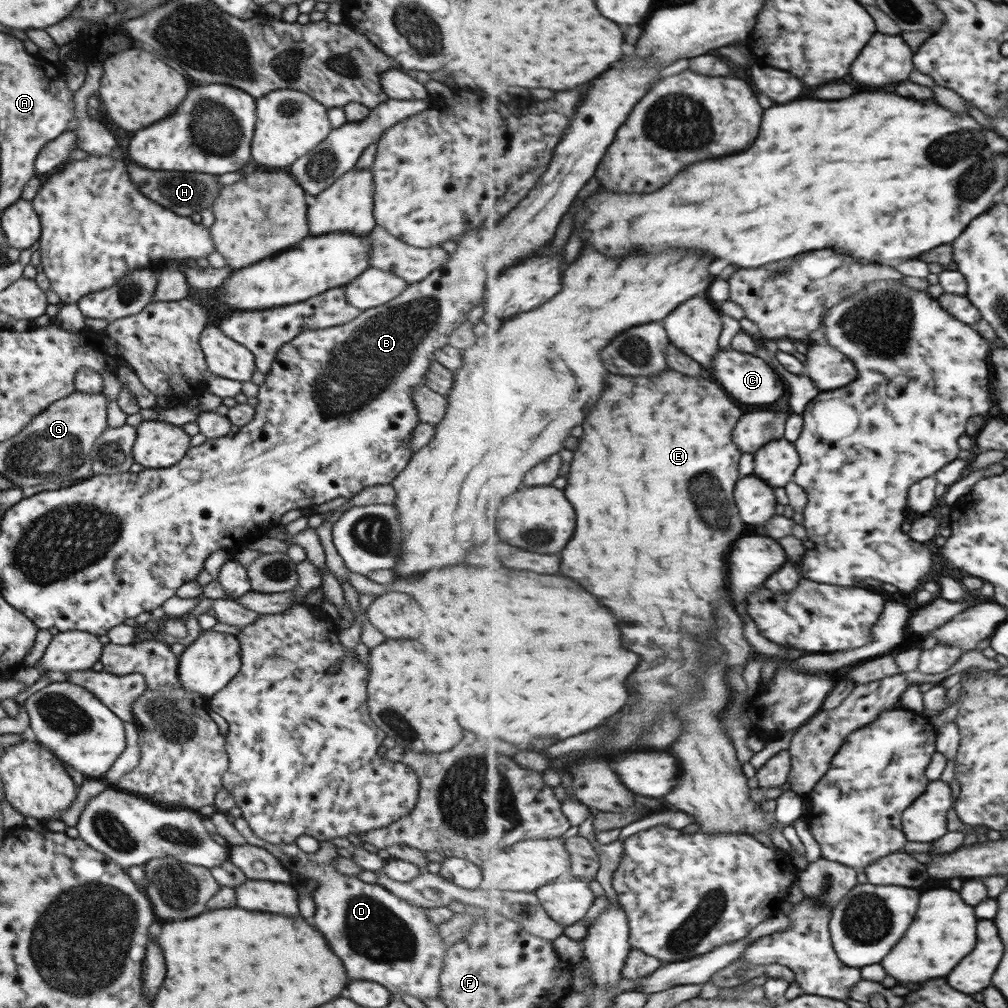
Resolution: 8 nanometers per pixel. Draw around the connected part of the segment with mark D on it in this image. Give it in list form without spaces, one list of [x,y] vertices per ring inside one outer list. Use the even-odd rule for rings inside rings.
[[[243,817],[235,818],[232,823],[233,828],[239,832],[247,845],[258,846],[267,849],[289,872],[301,874],[307,879],[315,879],[317,887],[311,892],[315,905],[313,914],[313,928],[317,928],[327,944],[331,946],[333,954],[341,960],[345,966],[345,972],[353,980],[371,980],[387,988],[387,992],[393,994],[405,993],[423,999],[439,999],[439,975],[443,966],[443,955],[446,951],[444,940],[439,934],[437,925],[431,922],[426,915],[426,908],[405,902],[405,899],[391,894],[377,883],[365,883],[355,875],[341,874],[333,868],[332,862],[337,855],[337,847],[330,841],[318,842],[318,849],[313,853],[301,851],[295,843],[275,843],[265,842],[262,838],[253,834],[248,828]]]

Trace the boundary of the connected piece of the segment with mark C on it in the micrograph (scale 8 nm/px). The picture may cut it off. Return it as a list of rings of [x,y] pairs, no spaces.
[[[723,350],[719,352],[719,358],[713,364],[713,376],[717,378],[719,384],[731,394],[732,398],[737,398],[743,404],[765,404],[765,402],[777,402],[785,394],[785,386],[781,376],[759,356],[753,354],[743,354],[737,350]]]

